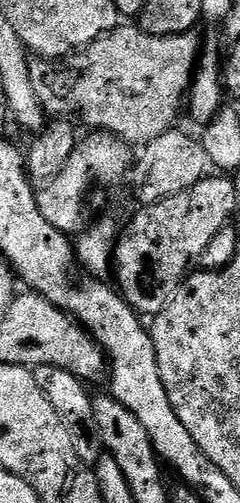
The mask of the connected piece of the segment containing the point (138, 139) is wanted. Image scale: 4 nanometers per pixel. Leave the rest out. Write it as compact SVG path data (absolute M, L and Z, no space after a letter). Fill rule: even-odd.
M121 23L111 33L105 33L71 54L72 65L67 65L69 62L64 59L29 60L30 83L34 85L34 95L38 97L45 114L56 119L68 119L73 116L71 113L80 113L81 119L89 125L89 130L112 133L121 141L128 142L129 146L143 147L158 139L158 135L169 133L177 124L180 109L182 113L185 108L192 79L198 68L198 54L201 52L200 41L196 36L195 32L165 37L150 35L142 31L139 24Z

